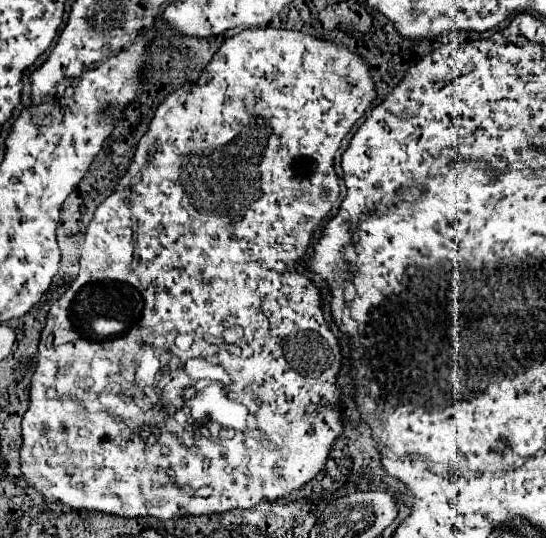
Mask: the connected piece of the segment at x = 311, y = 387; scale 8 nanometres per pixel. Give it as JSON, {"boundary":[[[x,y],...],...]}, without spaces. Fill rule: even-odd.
{"boundary":[[[270,27],[244,29],[228,37],[214,53],[210,65],[202,69],[198,81],[190,85],[190,89],[186,89],[184,85],[164,97],[164,101],[154,111],[148,131],[138,141],[134,159],[126,175],[120,179],[116,191],[98,205],[90,225],[86,227],[78,277],[70,283],[66,293],[50,307],[46,315],[46,325],[40,333],[38,343],[38,363],[30,379],[30,405],[22,417],[20,469],[26,487],[38,491],[46,503],[60,501],[76,511],[86,509],[126,519],[156,517],[166,521],[184,515],[210,515],[226,513],[230,509],[252,509],[262,501],[276,501],[280,497],[296,493],[324,469],[334,441],[344,433],[340,417],[342,391],[336,385],[336,377],[342,367],[342,347],[324,319],[320,289],[312,279],[298,272],[297,261],[302,259],[302,255],[306,255],[314,229],[330,213],[334,201],[340,195],[338,175],[334,171],[334,155],[340,149],[342,139],[352,131],[360,117],[364,117],[374,99],[376,81],[370,75],[370,65],[364,57],[328,39],[318,39],[302,31]],[[232,325],[240,325],[244,329],[244,335],[238,341],[240,355],[232,355],[222,339],[224,329]],[[182,339],[188,341],[186,347],[180,347]],[[174,355],[182,359],[206,357],[206,361],[222,365],[226,369],[232,381],[230,397],[246,405],[250,411],[248,427],[244,431],[214,429],[208,437],[204,427],[186,429],[186,425],[176,419],[176,411],[180,409],[174,407],[172,401],[164,397],[160,385],[156,385],[168,371],[168,363]]]}

